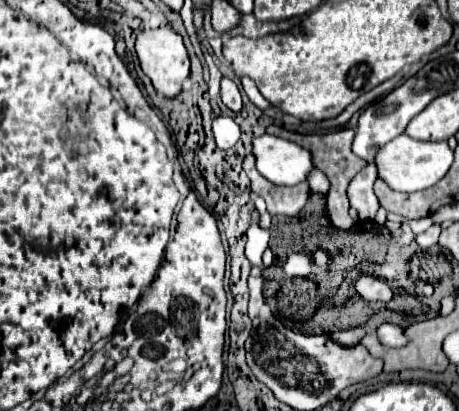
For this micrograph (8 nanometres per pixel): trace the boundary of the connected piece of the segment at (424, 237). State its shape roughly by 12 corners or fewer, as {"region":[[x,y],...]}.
{"region":[[439,224],[417,236],[421,248],[437,244],[441,234]]}

